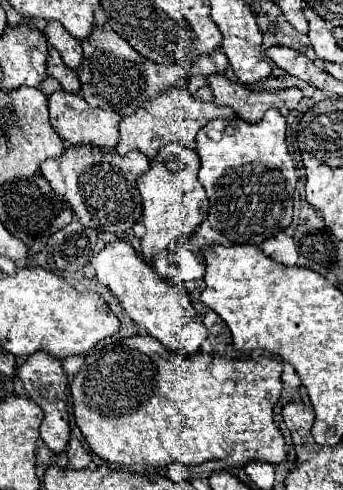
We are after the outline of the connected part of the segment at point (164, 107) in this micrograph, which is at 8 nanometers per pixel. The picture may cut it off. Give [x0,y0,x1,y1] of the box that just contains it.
[116,88,236,160]

